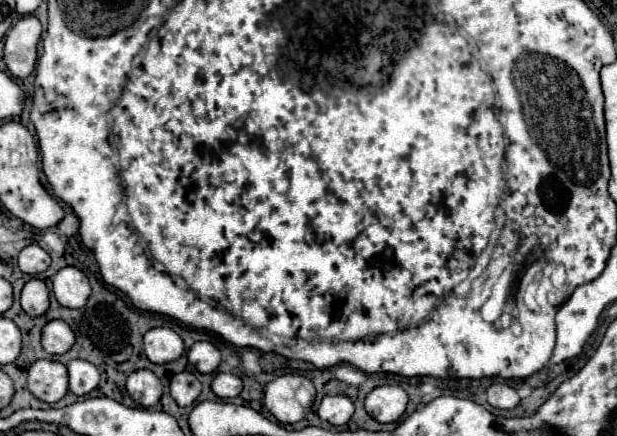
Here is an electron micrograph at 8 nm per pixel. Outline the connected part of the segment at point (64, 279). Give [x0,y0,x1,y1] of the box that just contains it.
[53,267,91,309]

